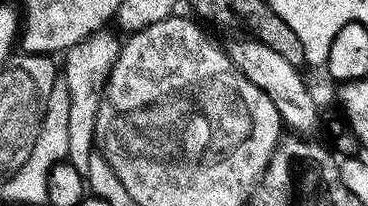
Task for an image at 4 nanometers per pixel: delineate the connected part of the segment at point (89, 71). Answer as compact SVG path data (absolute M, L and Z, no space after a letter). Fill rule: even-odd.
M102 28L92 33L82 43L68 49L63 58L64 65L62 61L62 79L70 103L70 116L67 120L67 160L82 174L85 174L88 169L88 161L96 145L96 117L104 82L107 81L108 73L120 54L121 44L121 40L117 39L110 29Z

